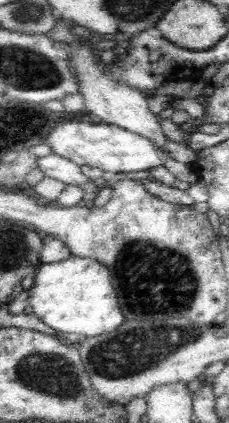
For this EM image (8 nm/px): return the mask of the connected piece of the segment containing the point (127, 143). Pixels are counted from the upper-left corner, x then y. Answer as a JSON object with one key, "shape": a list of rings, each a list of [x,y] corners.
{"shape":[[[61,121],[49,133],[47,143],[54,154],[70,159],[80,166],[97,167],[104,172],[131,173],[147,171],[152,167],[163,166],[165,155],[155,147],[150,139],[135,132],[111,124],[92,124],[88,121]]]}

